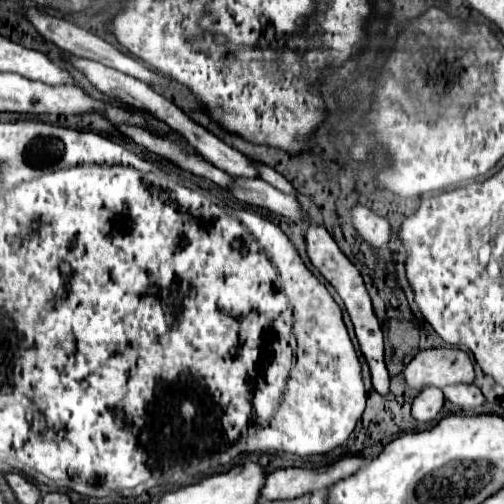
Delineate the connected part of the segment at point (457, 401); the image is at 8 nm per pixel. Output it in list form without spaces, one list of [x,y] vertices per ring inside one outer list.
[[[450,385],[448,389],[442,389],[442,391],[448,401],[452,401],[454,405],[460,405],[462,409],[474,409],[486,403],[484,395],[476,385]]]

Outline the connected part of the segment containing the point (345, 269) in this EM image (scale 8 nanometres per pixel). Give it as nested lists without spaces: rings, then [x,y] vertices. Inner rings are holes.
[[[310,223],[308,229],[304,231],[304,243],[306,243],[306,255],[310,259],[310,263],[326,277],[326,281],[338,291],[338,295],[342,297],[344,305],[346,305],[346,311],[352,319],[352,325],[354,325],[354,331],[356,331],[356,337],[358,337],[358,345],[360,345],[360,351],[364,353],[364,357],[368,359],[368,365],[370,365],[370,371],[372,371],[372,385],[374,389],[384,395],[388,393],[388,387],[390,387],[390,377],[388,377],[388,371],[386,371],[386,365],[384,365],[384,343],[382,343],[382,329],[380,329],[380,323],[374,315],[374,309],[372,309],[372,301],[370,301],[370,295],[364,287],[364,281],[362,281],[362,275],[360,271],[346,259],[346,255],[338,249],[338,245],[334,243],[334,239],[330,237],[330,233],[324,229],[324,225],[316,225],[316,223]]]

